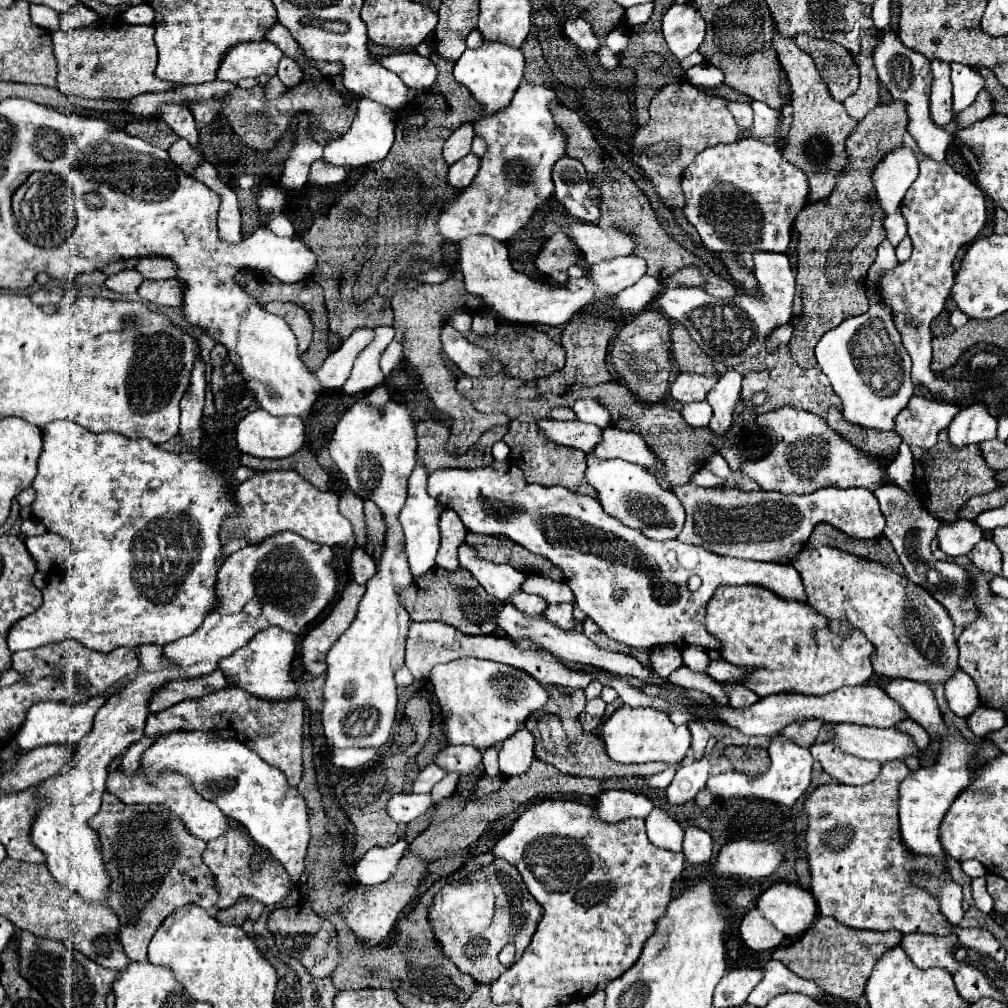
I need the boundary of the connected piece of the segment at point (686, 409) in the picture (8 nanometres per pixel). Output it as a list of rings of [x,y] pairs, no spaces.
[[[706,401],[686,403],[682,407],[682,417],[690,427],[706,427],[712,417],[712,407]]]

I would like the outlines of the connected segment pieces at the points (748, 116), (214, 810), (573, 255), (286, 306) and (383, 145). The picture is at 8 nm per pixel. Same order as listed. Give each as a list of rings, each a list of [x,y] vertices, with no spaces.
[[[730,103],[730,113],[734,115],[736,123],[742,127],[742,129],[750,129],[752,127],[752,107],[748,103]]]
[[[120,767],[116,771],[112,771],[108,775],[106,781],[106,789],[116,795],[122,803],[160,803],[166,809],[170,809],[172,813],[176,813],[178,817],[182,817],[182,823],[186,825],[186,829],[204,839],[218,839],[226,827],[230,827],[228,817],[216,807],[214,801],[206,801],[202,795],[198,795],[198,791],[194,791],[194,785],[190,783],[190,779],[186,779],[186,775],[162,775],[162,779],[158,779],[158,783],[150,783],[150,779],[146,779],[146,775],[142,775],[142,771],[136,771],[132,775],[126,775]]]
[[[556,233],[542,245],[534,265],[540,273],[548,275],[558,283],[564,283],[568,279],[566,273],[568,267],[574,265],[578,259],[580,259],[578,247],[564,233]]]
[[[266,303],[264,309],[282,317],[290,325],[294,335],[298,337],[300,353],[304,353],[312,341],[312,323],[310,323],[306,311],[298,305],[292,305],[292,303]]]
[[[362,99],[358,103],[358,115],[348,133],[326,141],[324,159],[334,165],[344,167],[362,167],[372,161],[382,161],[394,143],[394,111],[374,103],[372,99]]]

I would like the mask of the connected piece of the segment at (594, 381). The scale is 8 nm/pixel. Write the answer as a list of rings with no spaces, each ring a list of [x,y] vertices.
[[[586,311],[578,313],[578,317],[572,317],[562,331],[562,345],[566,345],[566,365],[554,375],[534,381],[540,393],[566,393],[578,387],[590,387],[590,385],[600,385],[610,381],[612,377],[606,369],[606,353],[616,329],[618,323],[614,319],[600,319],[598,315],[590,317]]]

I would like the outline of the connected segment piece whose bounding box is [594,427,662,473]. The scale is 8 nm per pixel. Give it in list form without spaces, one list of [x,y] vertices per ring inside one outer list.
[[[606,427],[604,429],[604,439],[598,443],[594,453],[602,459],[624,459],[636,465],[642,465],[650,471],[660,471],[662,473],[662,461],[646,447],[644,439],[638,435],[638,431],[626,431],[618,427]]]

